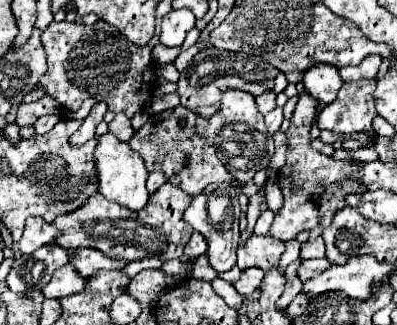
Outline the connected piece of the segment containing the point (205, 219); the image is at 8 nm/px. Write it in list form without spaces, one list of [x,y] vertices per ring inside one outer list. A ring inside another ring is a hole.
[[[210,184],[206,192],[196,196],[192,204],[184,212],[186,224],[190,224],[194,230],[198,230],[206,242],[208,242],[208,262],[216,272],[228,272],[236,266],[236,248],[240,240],[238,230],[238,216],[240,216],[240,204],[236,196],[236,188],[228,188],[228,184]]]

